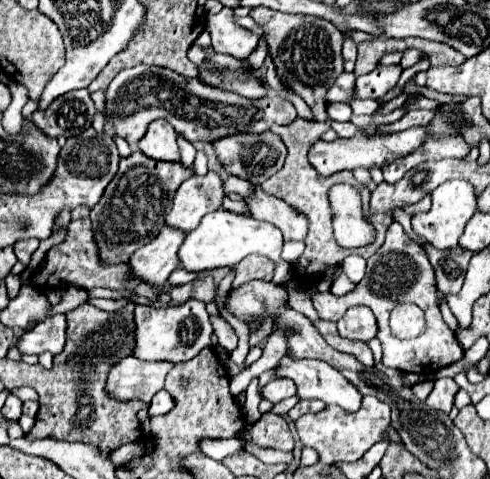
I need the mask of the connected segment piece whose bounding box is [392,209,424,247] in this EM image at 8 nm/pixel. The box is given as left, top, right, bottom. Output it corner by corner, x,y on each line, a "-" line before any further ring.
397,209
393,211
392,214
393,220
399,222
407,235
412,239
415,240
420,246
424,246
424,240
420,239
414,232
411,226
411,216
405,213
402,209

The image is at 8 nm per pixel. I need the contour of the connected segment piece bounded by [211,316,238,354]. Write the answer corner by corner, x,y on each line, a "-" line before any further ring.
211,316
211,323
218,338
218,344
231,354
238,345
234,329
220,317

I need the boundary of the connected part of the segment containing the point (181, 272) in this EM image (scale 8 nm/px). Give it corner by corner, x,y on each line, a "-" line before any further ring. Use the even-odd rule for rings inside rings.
179,266
177,270
173,270
173,274
171,274
171,284
173,286
177,286
177,284
185,284
185,282
191,282
191,280
195,280
199,274
197,272
189,272
189,270
185,270

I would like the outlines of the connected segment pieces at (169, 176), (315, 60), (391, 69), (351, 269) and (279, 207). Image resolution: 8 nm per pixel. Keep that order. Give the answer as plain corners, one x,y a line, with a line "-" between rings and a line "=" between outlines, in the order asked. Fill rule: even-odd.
139,150
131,156
121,158
117,176
105,188
105,196
91,210
93,232
101,248
101,260
107,264
127,262
135,250
145,246
159,230
165,226
165,218
173,204
173,196
183,180
193,176
193,168
183,166
181,162
163,162
153,160
=
253,8
251,18
263,28
263,36
267,38
269,52
273,56
273,62
277,66
277,76
281,82
289,84
291,90
295,90
311,108
313,120
327,122
327,90
333,86
337,76
343,72
343,34
337,32
337,28
317,16
305,16
305,14
285,14
271,8
=
401,64
377,66
373,72
357,78
357,98
383,98
401,78
=
351,254
341,262
341,268
349,276
349,280
357,284
365,274
365,258
359,254
=
257,188
251,196
245,198
251,206
251,212
265,212
267,220
271,224
277,224
277,228
283,232
285,240
305,240
309,222
305,216
301,216
297,210
293,210
283,200
277,200
275,196
265,194
261,188

